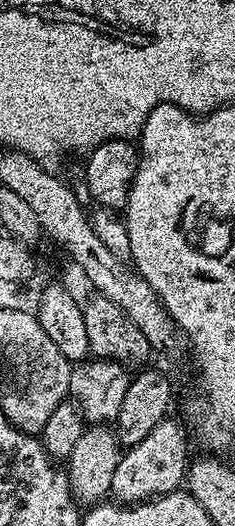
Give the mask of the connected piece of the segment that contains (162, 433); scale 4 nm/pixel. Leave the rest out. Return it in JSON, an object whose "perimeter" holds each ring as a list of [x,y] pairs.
{"perimeter":[[[165,417],[161,423],[154,425],[154,429],[150,429],[150,433],[146,433],[146,437],[142,437],[142,441],[138,441],[138,445],[127,448],[121,454],[110,490],[111,498],[117,504],[147,503],[149,499],[159,499],[161,495],[181,490],[190,462],[188,439],[184,436],[183,425],[172,418]]]}

